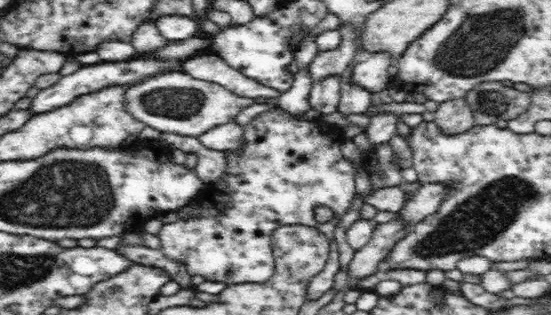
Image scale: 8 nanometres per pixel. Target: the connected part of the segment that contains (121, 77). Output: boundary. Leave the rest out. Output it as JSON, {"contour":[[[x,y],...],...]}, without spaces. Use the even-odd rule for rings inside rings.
{"contour":[[[151,55],[144,57],[136,57],[130,61],[121,62],[98,62],[98,65],[88,65],[72,75],[66,75],[62,77],[56,85],[48,87],[48,89],[42,89],[34,99],[32,99],[32,107],[30,107],[30,113],[46,113],[46,111],[52,111],[56,107],[62,107],[70,101],[74,101],[76,97],[80,95],[86,95],[86,93],[92,93],[92,91],[98,91],[106,85],[128,85],[128,83],[136,83],[140,79],[144,79],[146,75],[152,75],[156,71],[162,71],[162,69],[169,69],[172,71],[174,67],[180,67],[182,61],[172,59],[168,61],[159,61],[150,59]]]}

